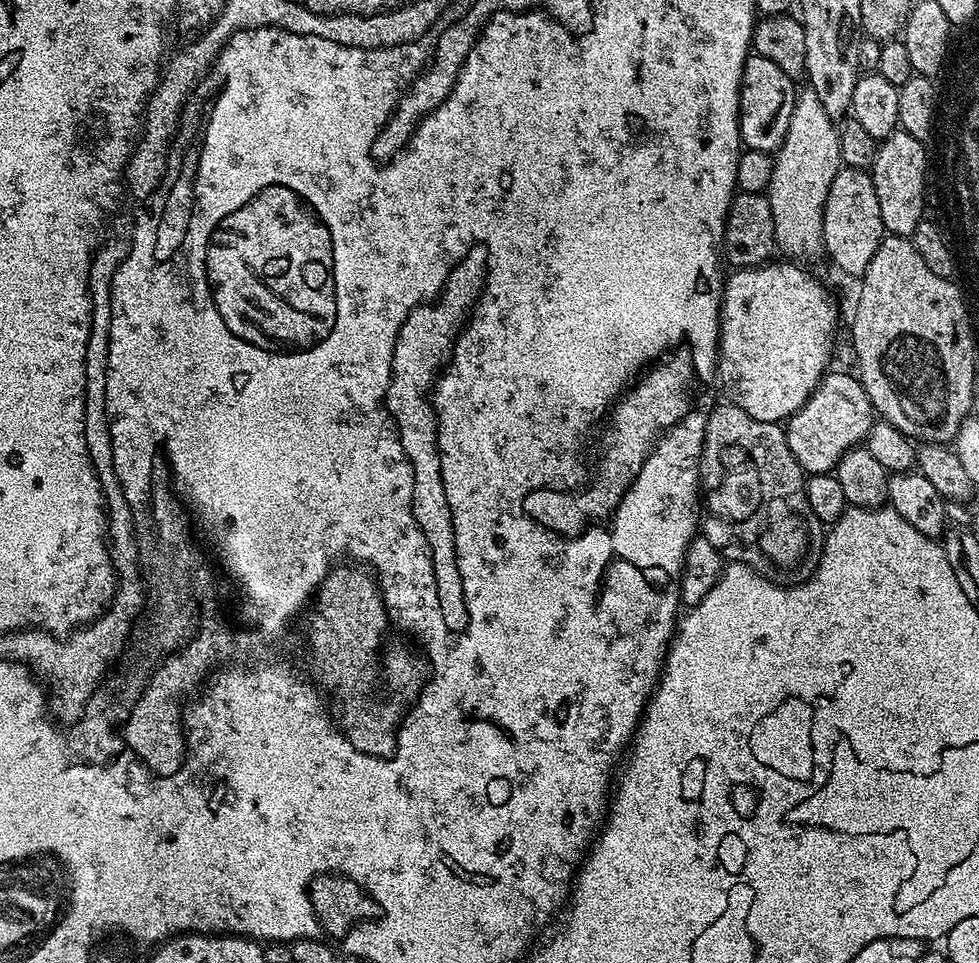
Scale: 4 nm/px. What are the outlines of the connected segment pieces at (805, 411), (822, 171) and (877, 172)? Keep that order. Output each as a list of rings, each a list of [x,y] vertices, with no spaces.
[[[829,371],[812,396],[786,421],[788,445],[805,473],[832,472],[850,449],[863,445],[874,423],[874,409],[859,379],[848,372]]]
[[[801,91],[796,98],[794,114],[790,114],[790,130],[780,149],[774,153],[774,174],[766,193],[774,214],[774,238],[781,257],[804,262],[807,256],[821,255],[824,235],[824,207],[830,182],[840,172],[840,134],[837,125],[826,114],[818,94]]]
[[[897,130],[879,141],[870,171],[878,194],[878,210],[882,210],[885,233],[911,237],[918,222],[925,217],[924,177],[928,165],[929,151],[909,132]]]

